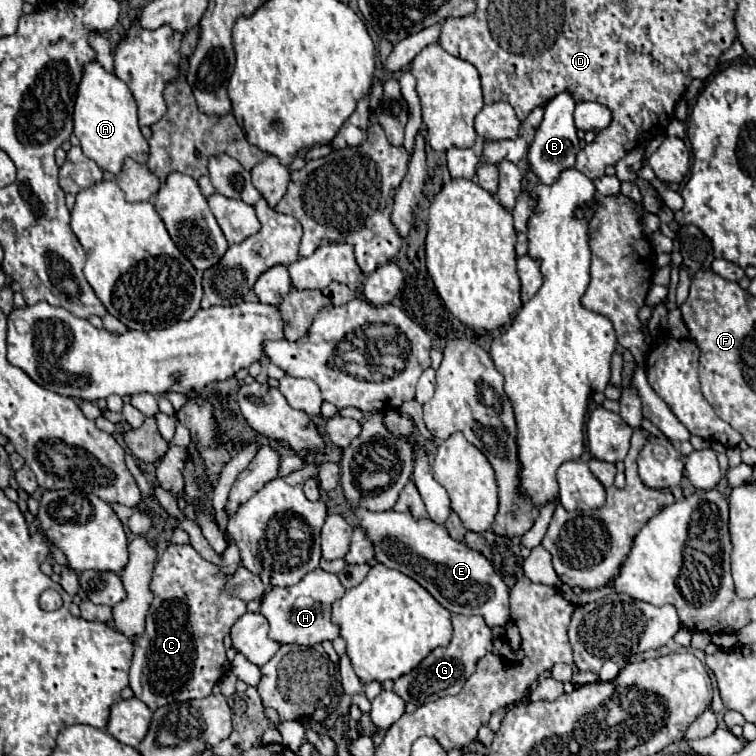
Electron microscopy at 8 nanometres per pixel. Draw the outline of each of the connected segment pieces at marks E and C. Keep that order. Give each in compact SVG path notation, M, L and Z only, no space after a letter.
M356 507L354 517L358 519L360 529L368 535L374 547L374 559L390 569L398 569L400 573L412 577L418 581L442 607L446 607L450 613L462 613L462 615L482 615L484 621L490 627L504 625L510 619L508 613L508 587L502 581L502 577L494 571L494 567L482 557L480 553L466 547L466 543L450 539L444 525L438 525L430 519L414 519L410 513L398 513L394 509L390 511L368 511L364 507Z
M168 545L166 553L156 563L154 579L150 583L154 595L152 609L146 615L146 629L132 637L134 659L130 667L130 689L134 691L134 697L144 701L152 711L170 703L208 697L212 687L230 671L224 653L224 637L246 613L246 603L224 593L226 579L228 577L222 577L220 569L202 559L192 545Z

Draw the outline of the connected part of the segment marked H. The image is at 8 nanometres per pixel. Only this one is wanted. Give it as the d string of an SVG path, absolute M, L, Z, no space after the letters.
M320 567L312 573L304 575L296 585L292 587L272 587L262 595L258 613L268 619L270 625L270 639L274 639L280 645L294 643L294 645L316 645L322 641L334 641L338 637L338 627L330 621L330 607L336 599L344 595L344 587L340 585L338 577L332 573L322 571Z

